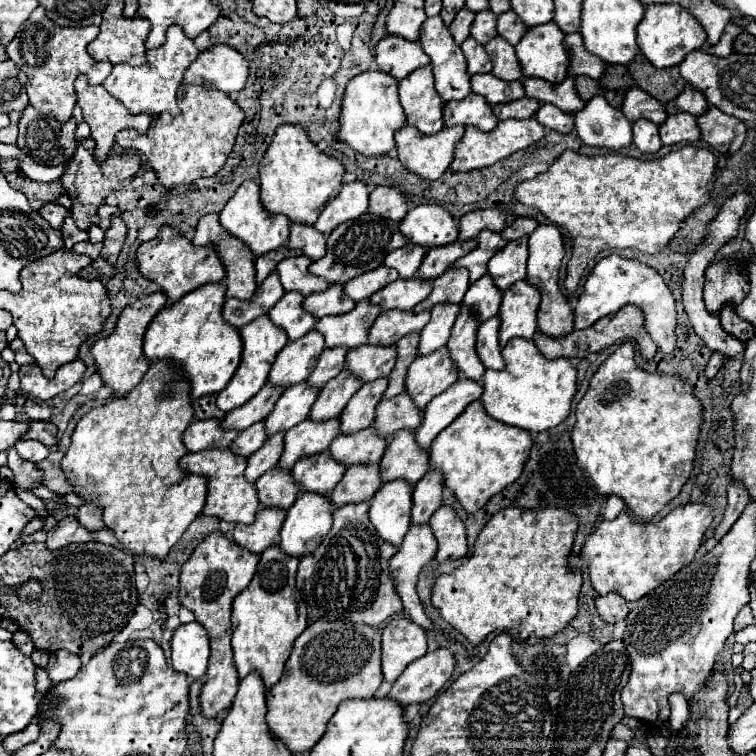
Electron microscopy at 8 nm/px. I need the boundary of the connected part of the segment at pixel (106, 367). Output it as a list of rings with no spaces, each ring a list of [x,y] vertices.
[[[159,290],[155,294],[149,294],[149,296],[141,296],[135,304],[129,304],[121,316],[119,316],[119,322],[117,322],[117,328],[111,336],[103,338],[103,340],[97,340],[95,346],[91,348],[91,354],[97,362],[97,370],[103,378],[103,384],[109,386],[117,396],[121,394],[127,394],[131,392],[143,378],[143,374],[147,372],[149,368],[149,358],[143,354],[143,336],[145,336],[145,330],[149,326],[149,322],[153,320],[153,316],[167,304],[167,296]]]

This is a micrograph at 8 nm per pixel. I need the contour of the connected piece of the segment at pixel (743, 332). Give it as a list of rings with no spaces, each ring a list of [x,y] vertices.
[[[725,304],[721,310],[719,310],[719,318],[721,318],[721,326],[725,332],[733,334],[742,342],[746,342],[751,339],[754,334],[754,328],[747,322],[743,320],[737,312],[735,312],[735,306],[731,304]]]

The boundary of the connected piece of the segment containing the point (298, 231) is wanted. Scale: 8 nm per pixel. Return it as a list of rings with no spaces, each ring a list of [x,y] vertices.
[[[293,222],[287,246],[301,248],[305,256],[309,256],[311,260],[319,260],[327,252],[327,236],[323,232],[319,232],[315,226]]]

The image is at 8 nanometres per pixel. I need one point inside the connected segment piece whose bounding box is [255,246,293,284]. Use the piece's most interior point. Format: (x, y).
(266, 264)

